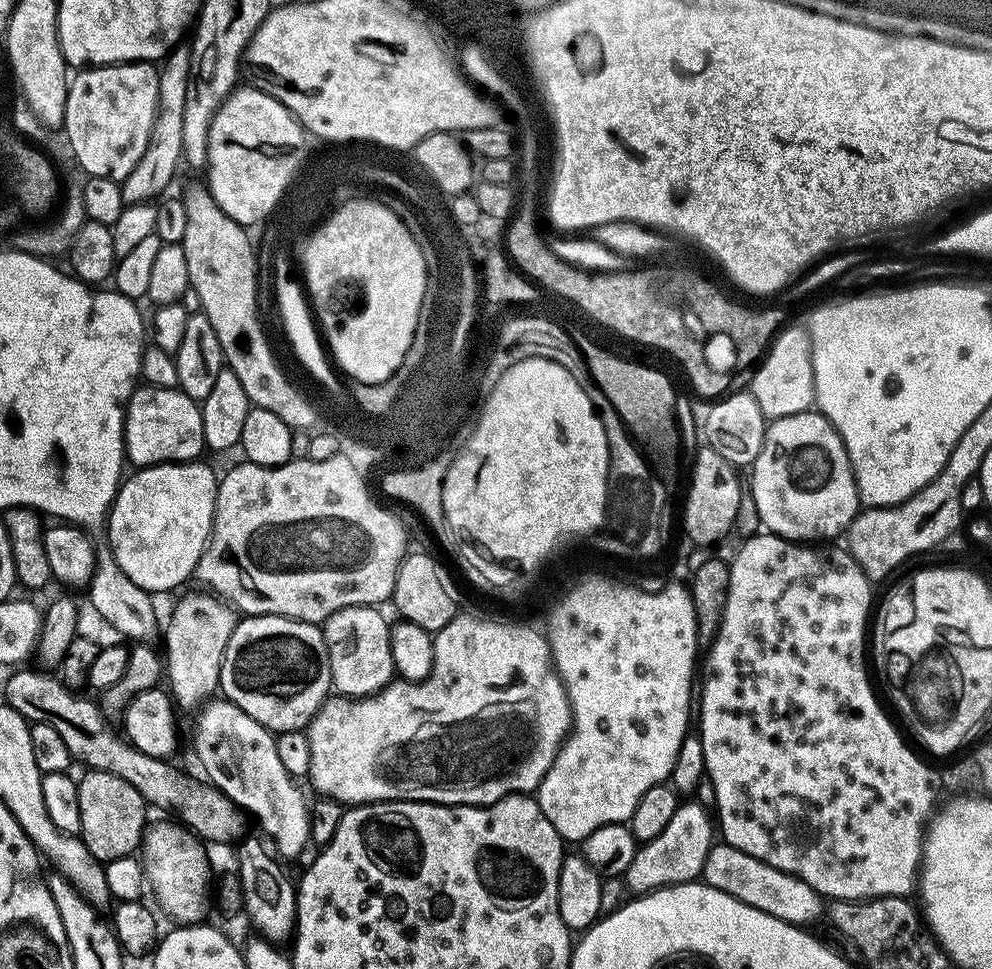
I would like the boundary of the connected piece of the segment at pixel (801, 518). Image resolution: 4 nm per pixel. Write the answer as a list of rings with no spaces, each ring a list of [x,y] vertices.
[[[819,410],[799,412],[771,421],[765,427],[762,450],[750,465],[752,504],[773,536],[797,542],[828,542],[831,536],[847,533],[857,512],[861,511],[860,495],[842,438]]]

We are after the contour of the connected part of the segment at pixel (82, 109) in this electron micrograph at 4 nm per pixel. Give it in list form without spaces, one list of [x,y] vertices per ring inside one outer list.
[[[121,62],[88,66],[77,72],[68,81],[63,135],[68,135],[72,156],[84,174],[123,181],[125,169],[116,168],[116,163],[135,142],[136,135],[152,126],[158,106],[159,71],[148,62]]]

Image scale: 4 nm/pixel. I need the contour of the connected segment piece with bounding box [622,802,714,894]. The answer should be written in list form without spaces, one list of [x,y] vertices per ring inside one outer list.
[[[696,802],[681,803],[666,830],[637,847],[636,856],[622,877],[627,891],[629,888],[632,894],[647,894],[657,888],[669,888],[671,884],[690,884],[703,873],[706,854],[714,843],[714,826],[708,822],[703,806],[692,803]]]

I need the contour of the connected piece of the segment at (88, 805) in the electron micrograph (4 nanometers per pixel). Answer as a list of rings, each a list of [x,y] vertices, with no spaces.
[[[85,771],[84,777],[79,777],[76,789],[78,790],[78,810],[82,814],[80,840],[94,854],[94,858],[101,864],[109,864],[123,856],[131,856],[137,851],[142,838],[142,831],[146,826],[144,811],[146,805],[142,794],[130,786],[122,778],[109,772]]]

